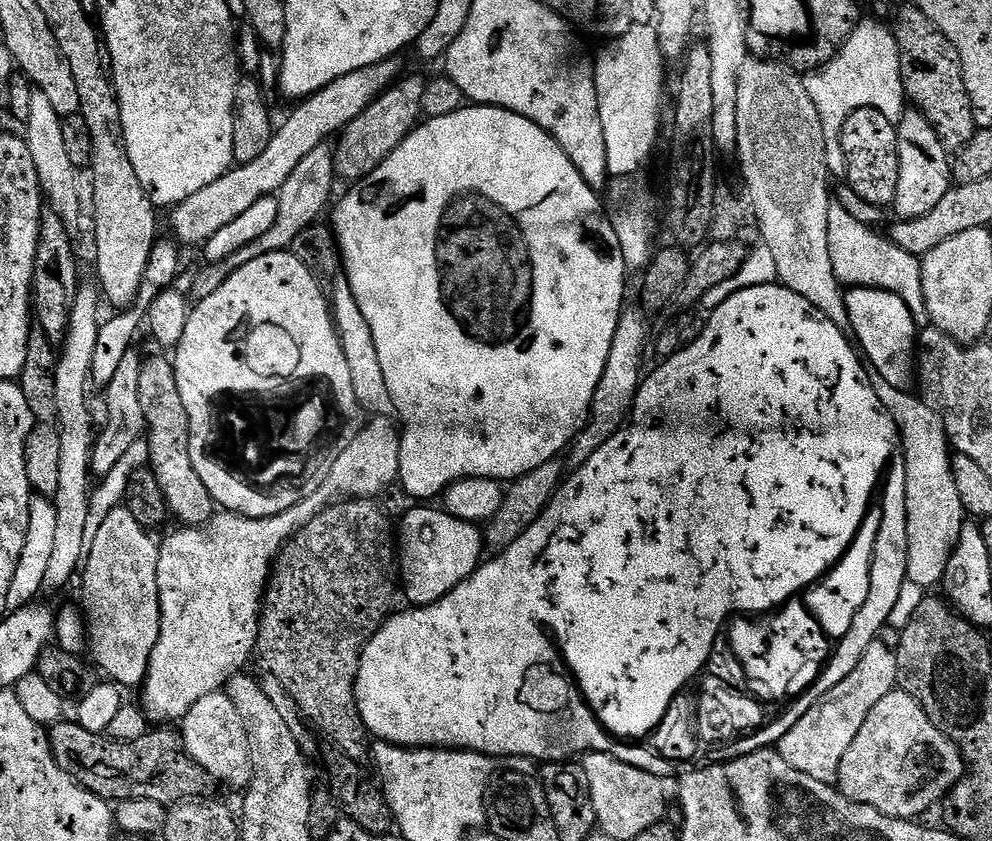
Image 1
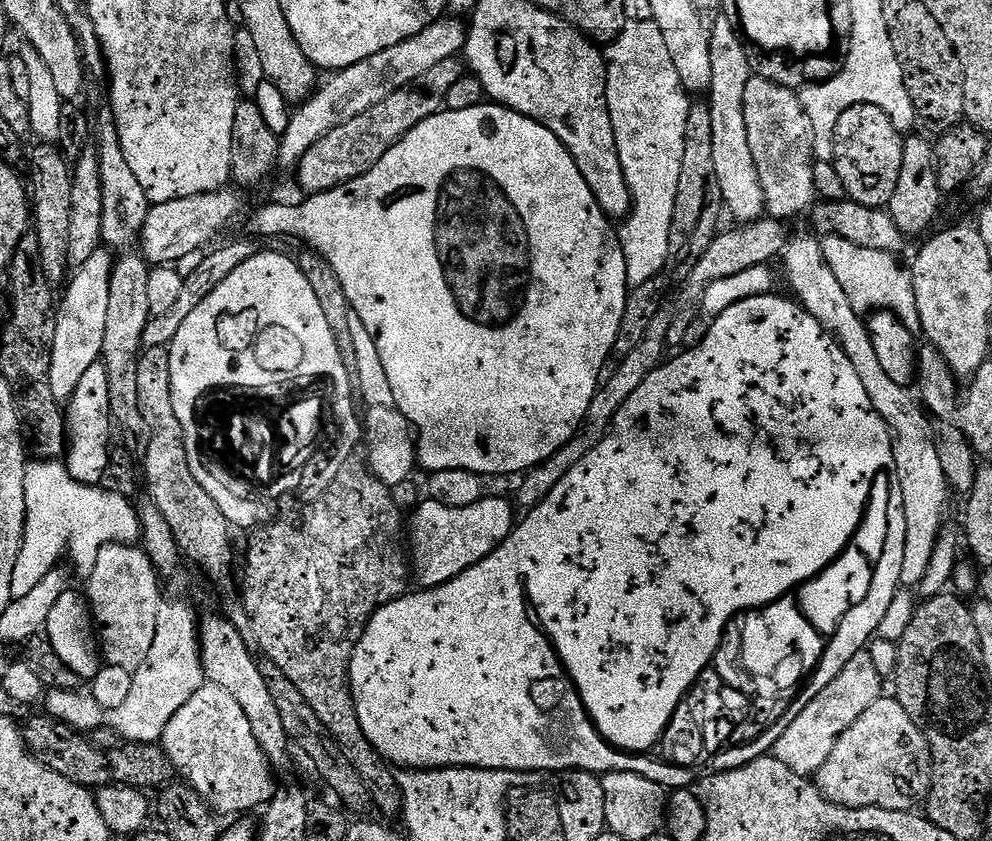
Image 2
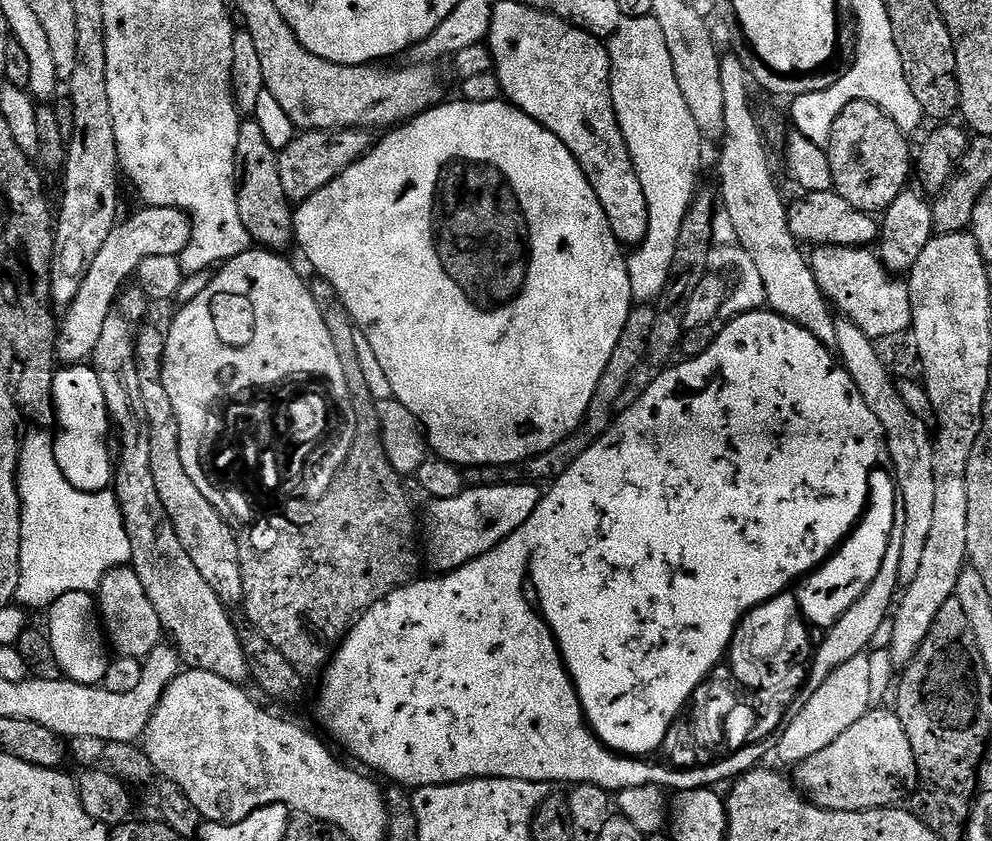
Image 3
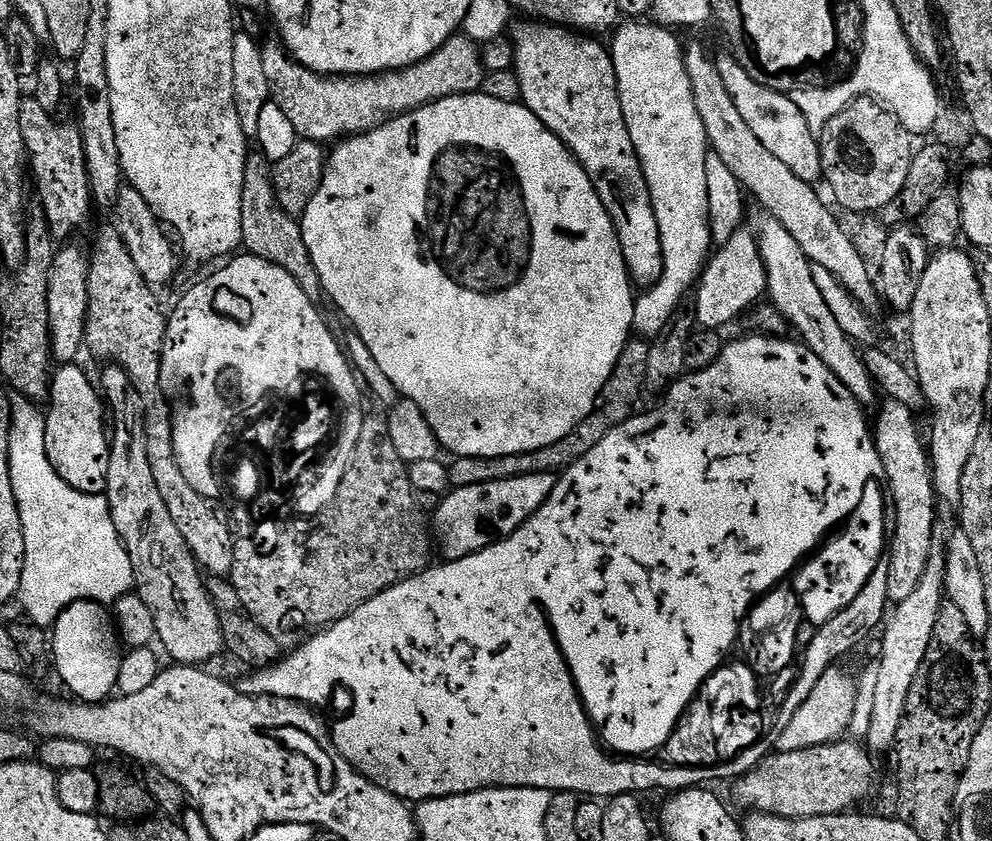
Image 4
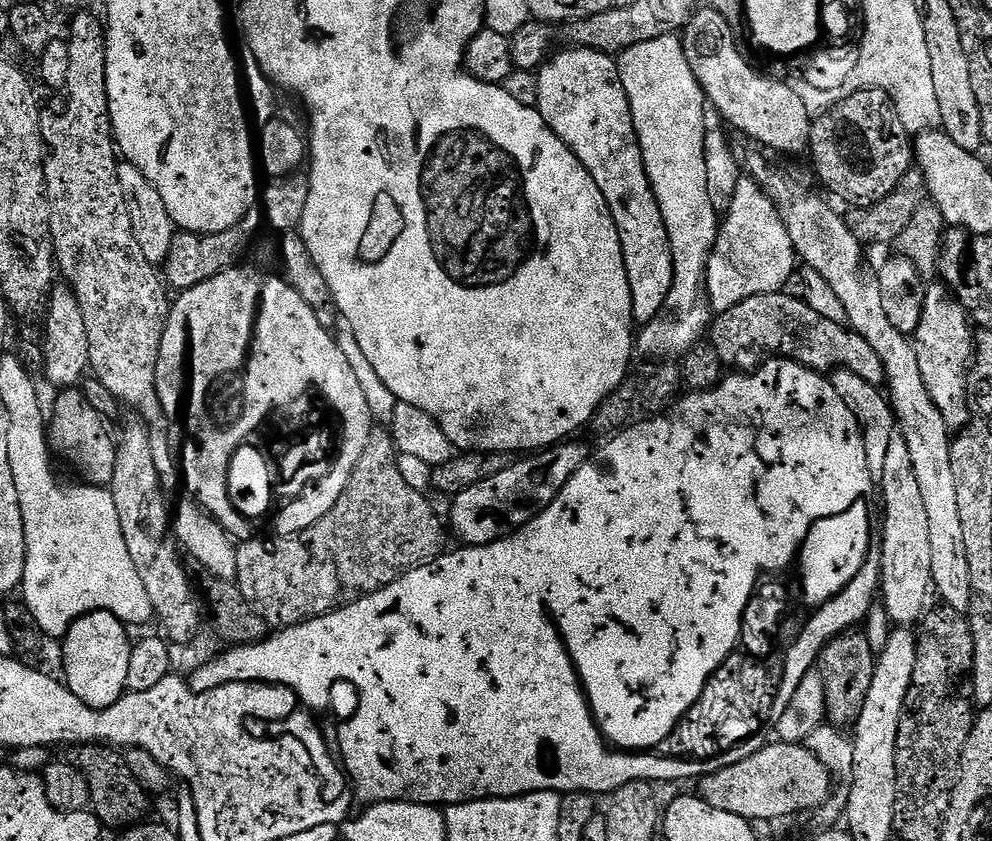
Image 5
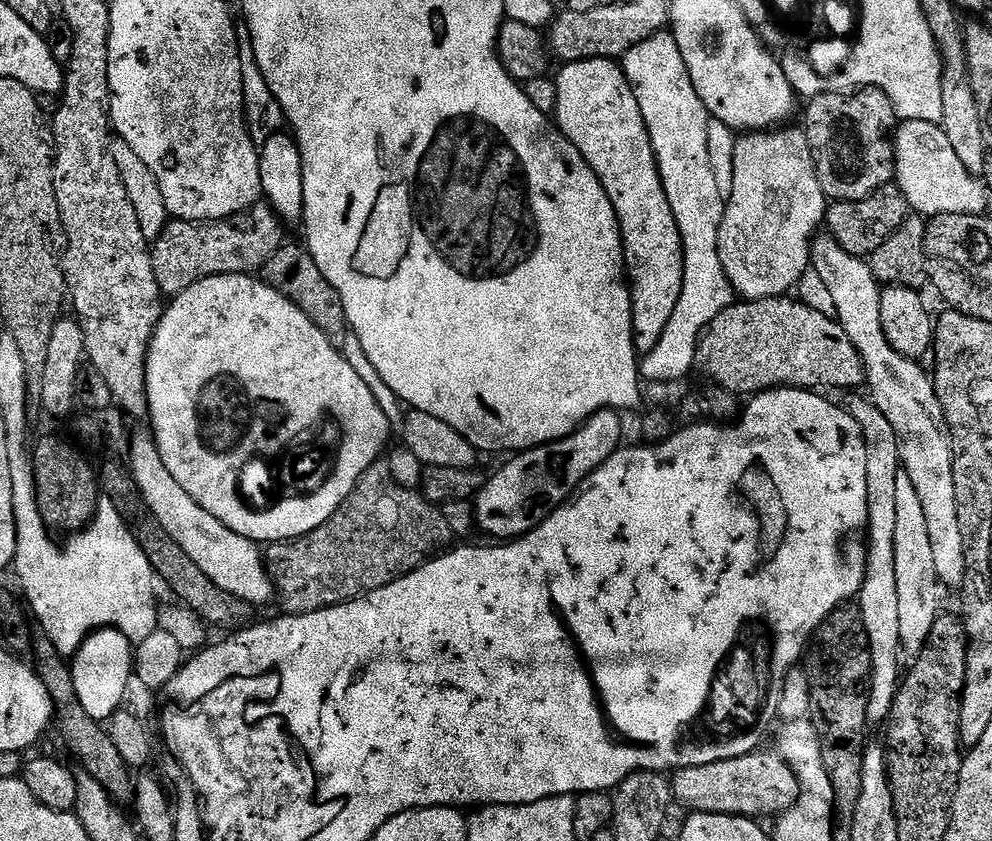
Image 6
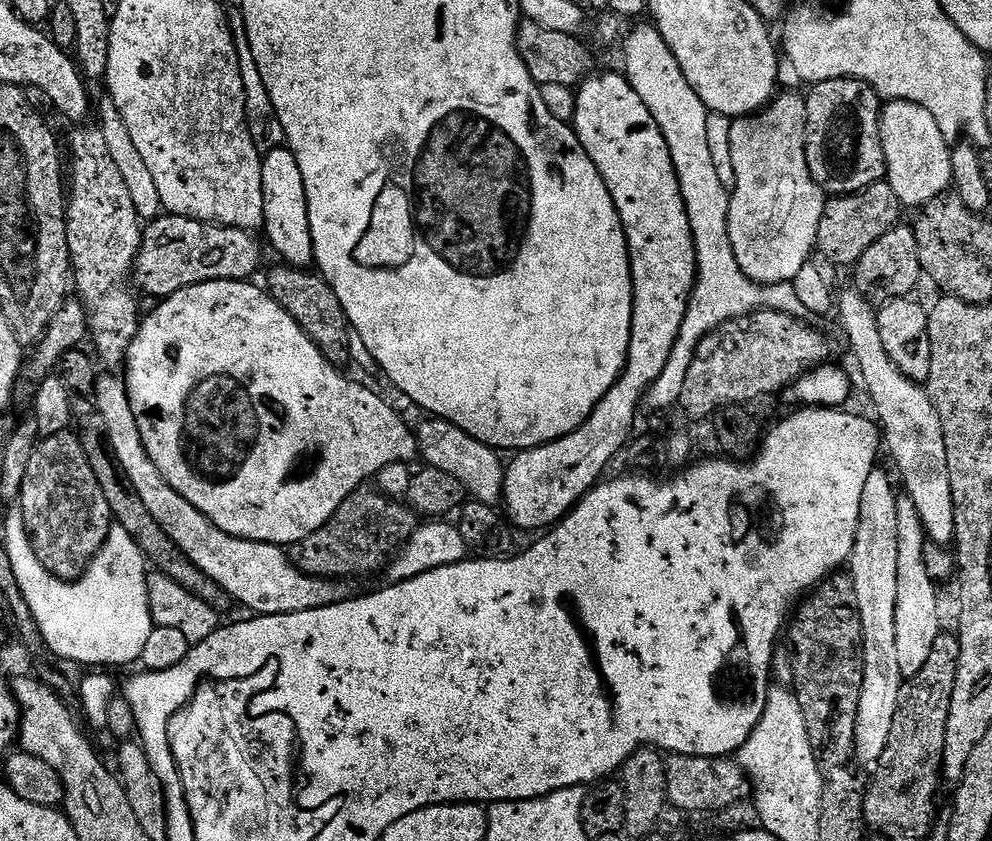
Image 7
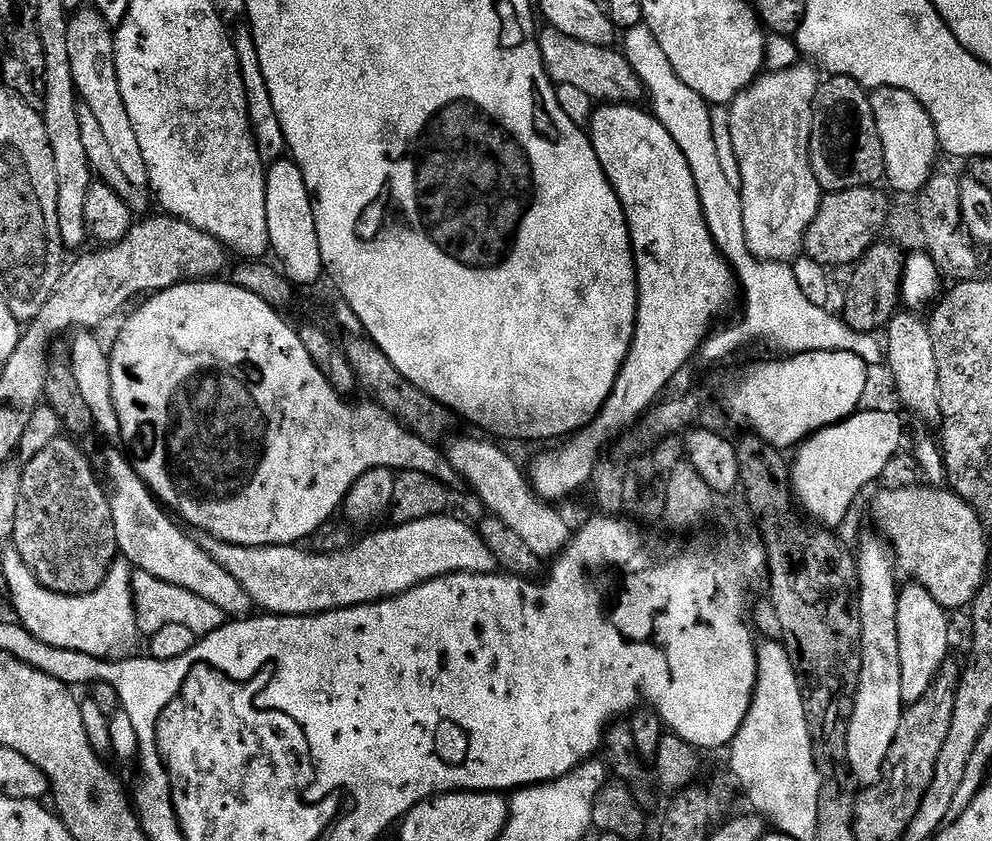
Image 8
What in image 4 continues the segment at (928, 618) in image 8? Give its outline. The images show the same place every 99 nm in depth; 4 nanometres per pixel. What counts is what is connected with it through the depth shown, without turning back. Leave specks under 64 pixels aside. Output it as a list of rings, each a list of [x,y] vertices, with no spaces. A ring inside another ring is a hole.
[[[881,399],[878,404],[880,413],[874,416],[874,439],[876,449],[882,458],[886,492],[896,503],[896,525],[890,528],[890,558],[887,589],[889,601],[899,602],[910,598],[922,573],[926,570],[926,558],[930,558],[932,530],[938,515],[936,491],[932,485],[932,466],[930,452],[920,441],[920,432],[916,429],[917,417],[902,402]]]

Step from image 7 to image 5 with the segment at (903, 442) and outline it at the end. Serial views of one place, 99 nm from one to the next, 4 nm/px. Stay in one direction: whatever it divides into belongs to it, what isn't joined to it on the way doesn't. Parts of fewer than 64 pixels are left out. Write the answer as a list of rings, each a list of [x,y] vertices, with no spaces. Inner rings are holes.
[[[733,143],[733,154],[742,158],[743,169],[776,203],[776,209],[790,234],[790,242],[796,248],[797,257],[807,267],[818,270],[822,278],[826,278],[826,282],[834,289],[834,294],[838,294],[838,299],[846,310],[847,327],[862,334],[862,338],[870,342],[870,347],[878,354],[878,358],[882,358],[886,395],[892,406],[892,415],[898,425],[899,435],[904,436],[906,444],[910,446],[910,460],[914,462],[914,472],[926,505],[930,525],[930,570],[935,595],[940,595],[939,599],[954,610],[971,613],[970,558],[966,558],[966,534],[962,534],[958,490],[954,487],[953,437],[942,414],[938,414],[938,406],[934,406],[930,392],[926,390],[926,382],[922,382],[922,370],[918,367],[915,343],[894,330],[894,326],[886,319],[876,272],[868,269],[868,264],[864,261],[865,245],[861,244],[858,238],[854,238],[854,234],[850,234],[847,219],[843,215],[839,216],[822,197],[796,186],[782,171],[776,170],[763,156],[763,151],[748,152],[749,145],[744,144]]]

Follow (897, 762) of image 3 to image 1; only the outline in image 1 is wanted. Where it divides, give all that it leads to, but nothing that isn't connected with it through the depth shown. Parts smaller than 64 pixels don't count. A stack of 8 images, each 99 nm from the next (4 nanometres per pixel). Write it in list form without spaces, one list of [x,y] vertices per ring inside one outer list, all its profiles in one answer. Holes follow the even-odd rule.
[[[893,690],[870,710],[862,730],[854,737],[846,758],[842,758],[838,791],[856,804],[874,806],[887,816],[899,820],[916,820],[927,808],[943,801],[966,775],[964,754],[960,747],[910,698],[910,694]]]

